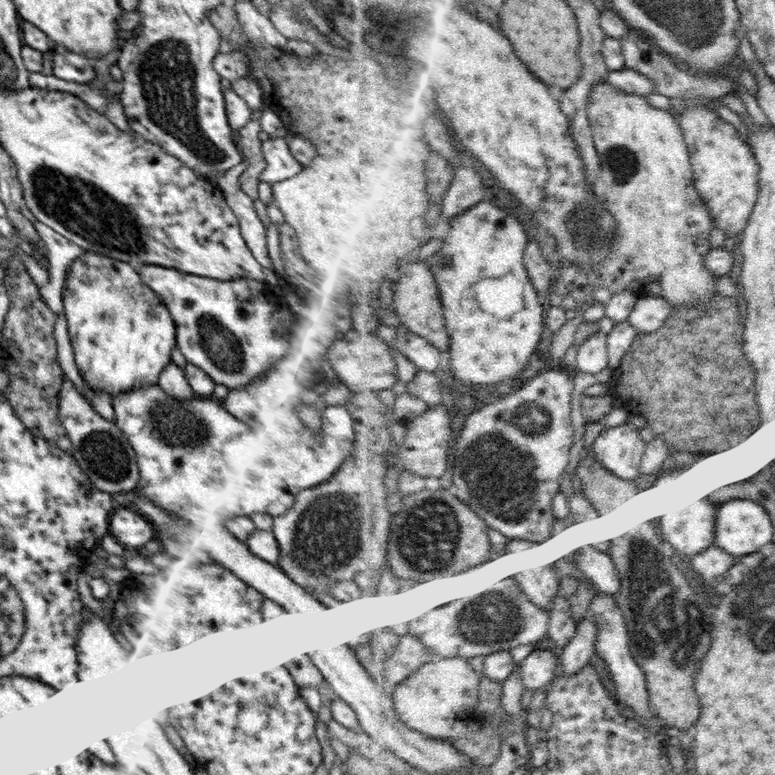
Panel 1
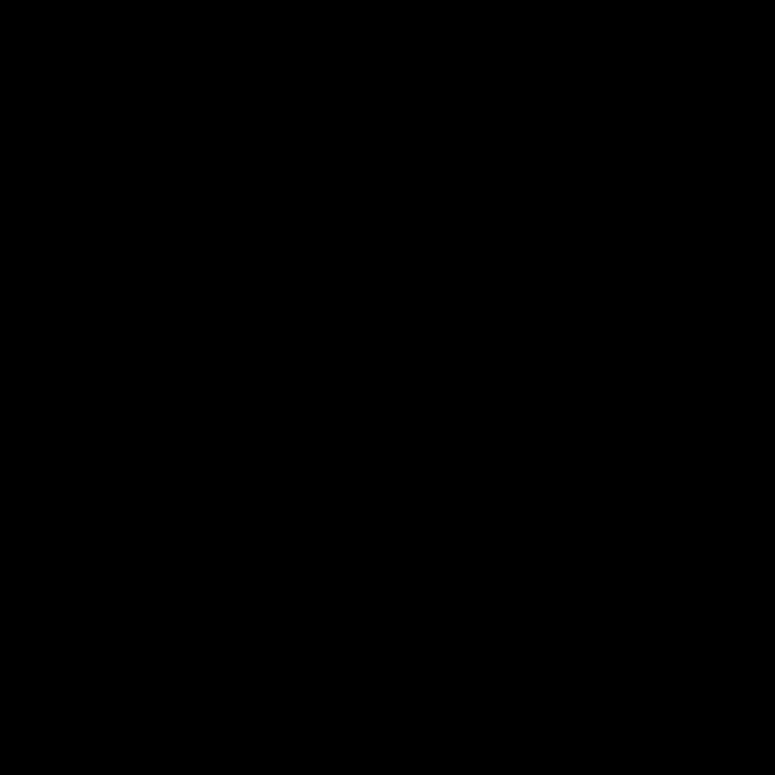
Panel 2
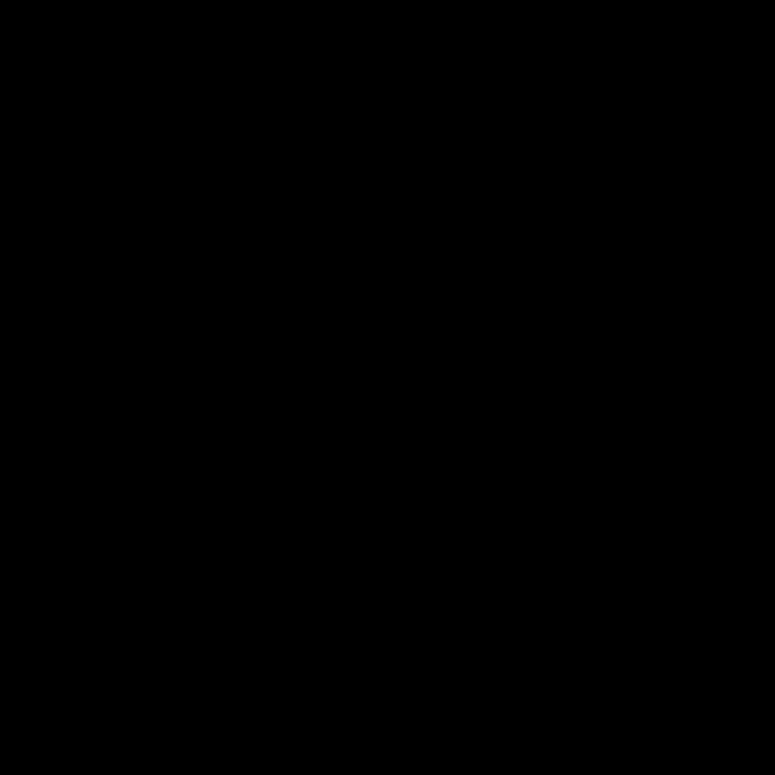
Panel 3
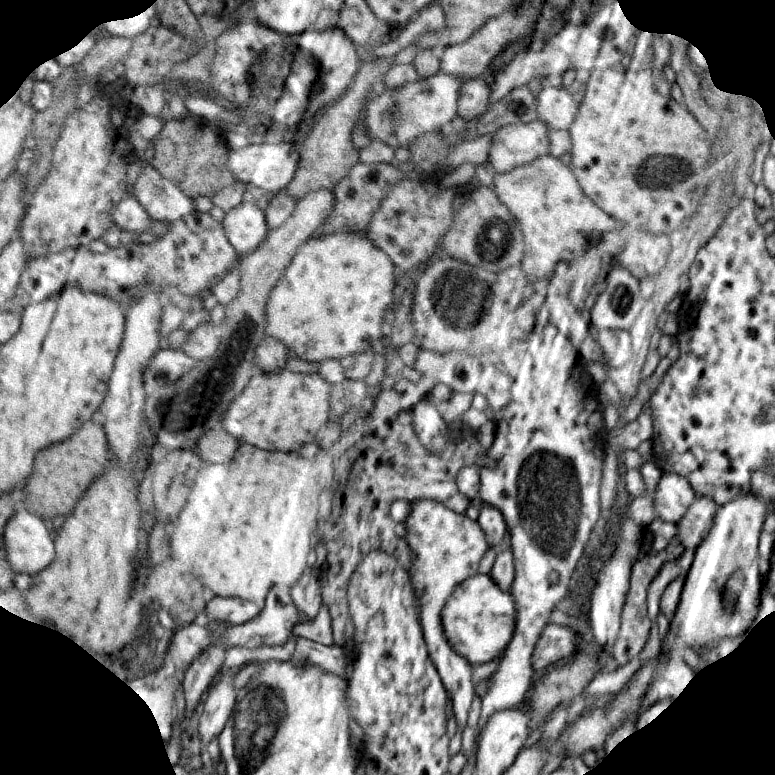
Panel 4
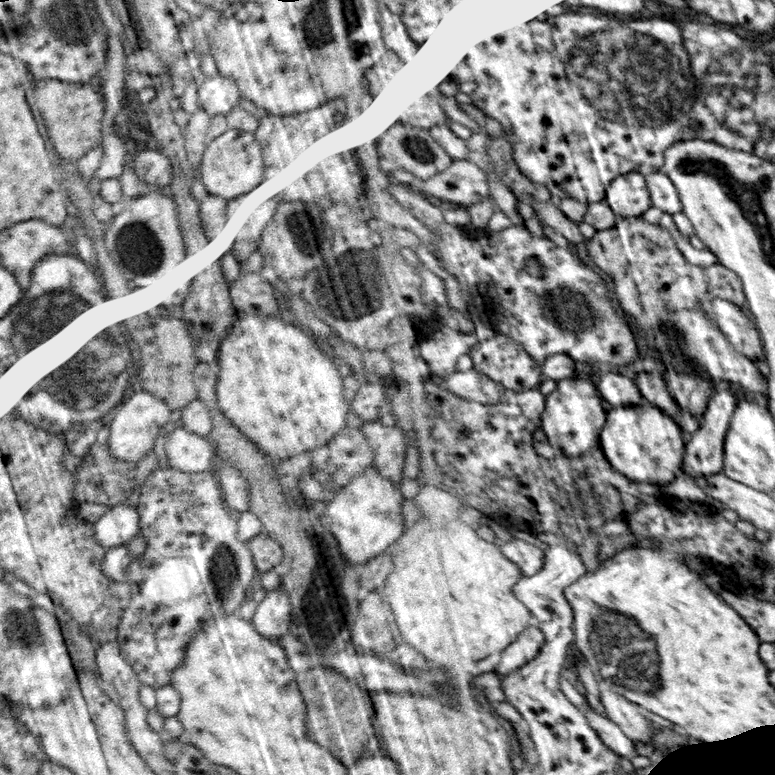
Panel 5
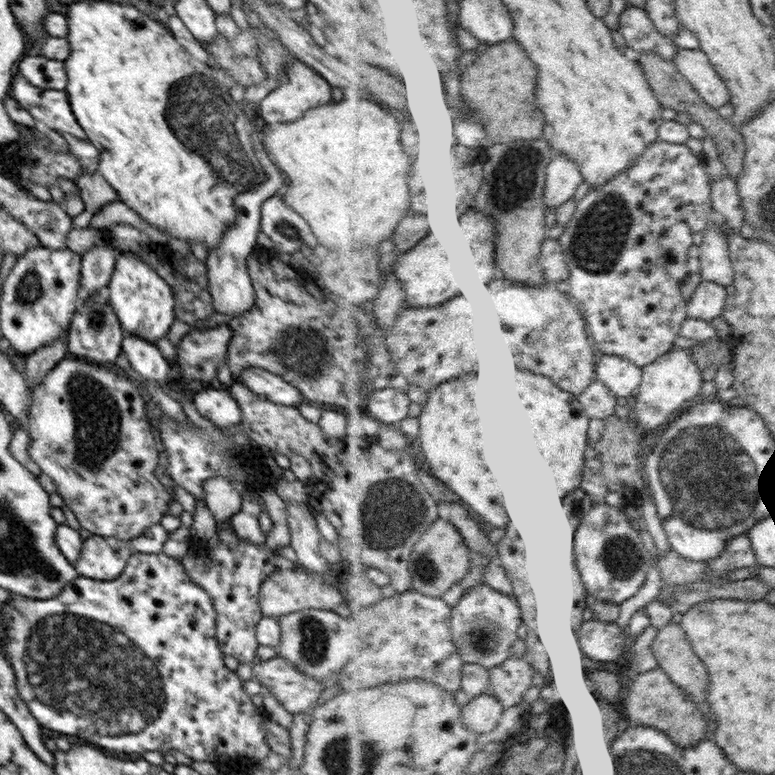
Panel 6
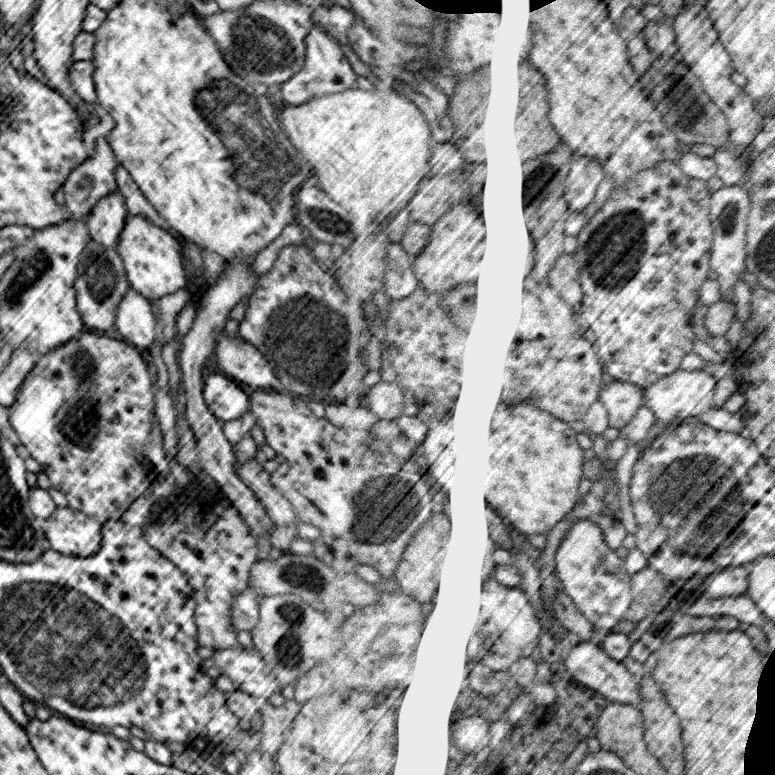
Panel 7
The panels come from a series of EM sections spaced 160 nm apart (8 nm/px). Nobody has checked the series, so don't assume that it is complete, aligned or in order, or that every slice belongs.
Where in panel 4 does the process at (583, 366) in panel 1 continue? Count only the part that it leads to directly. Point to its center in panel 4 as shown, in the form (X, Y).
(243, 224)

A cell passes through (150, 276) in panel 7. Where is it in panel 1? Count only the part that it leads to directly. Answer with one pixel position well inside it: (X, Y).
(122, 335)

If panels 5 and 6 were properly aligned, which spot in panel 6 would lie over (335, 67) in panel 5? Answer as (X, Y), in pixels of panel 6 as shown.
(365, 707)

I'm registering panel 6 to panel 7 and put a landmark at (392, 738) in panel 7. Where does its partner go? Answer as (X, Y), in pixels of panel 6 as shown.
(436, 739)

